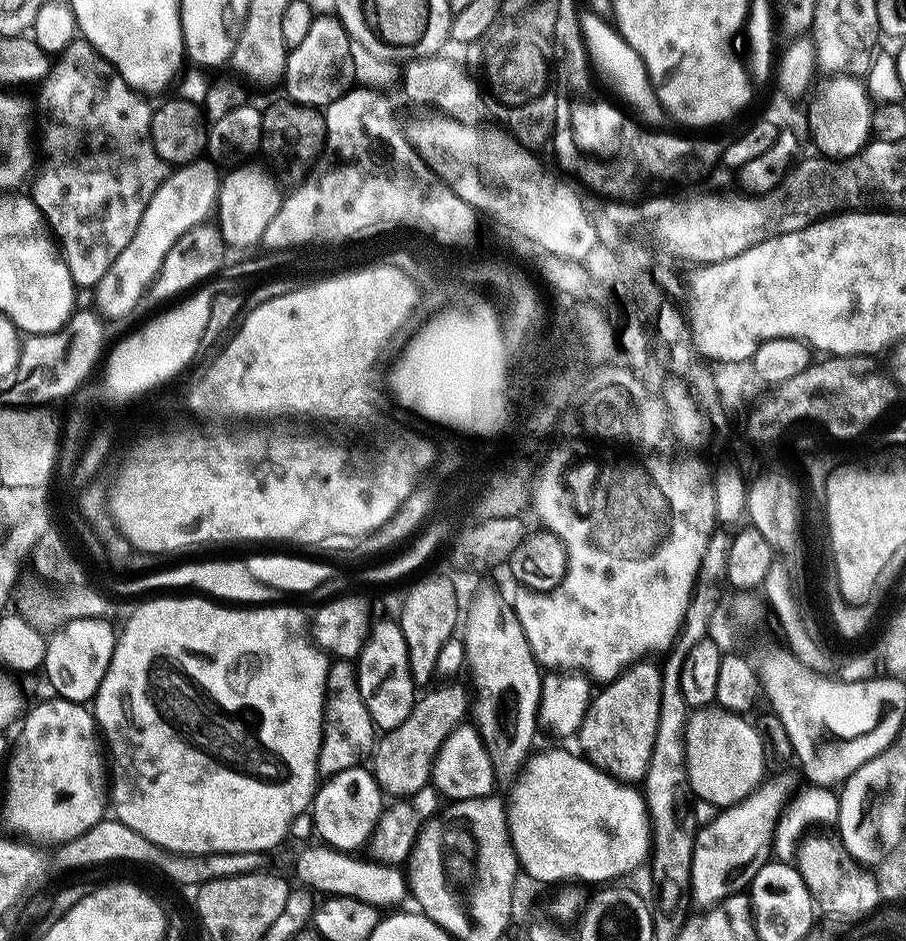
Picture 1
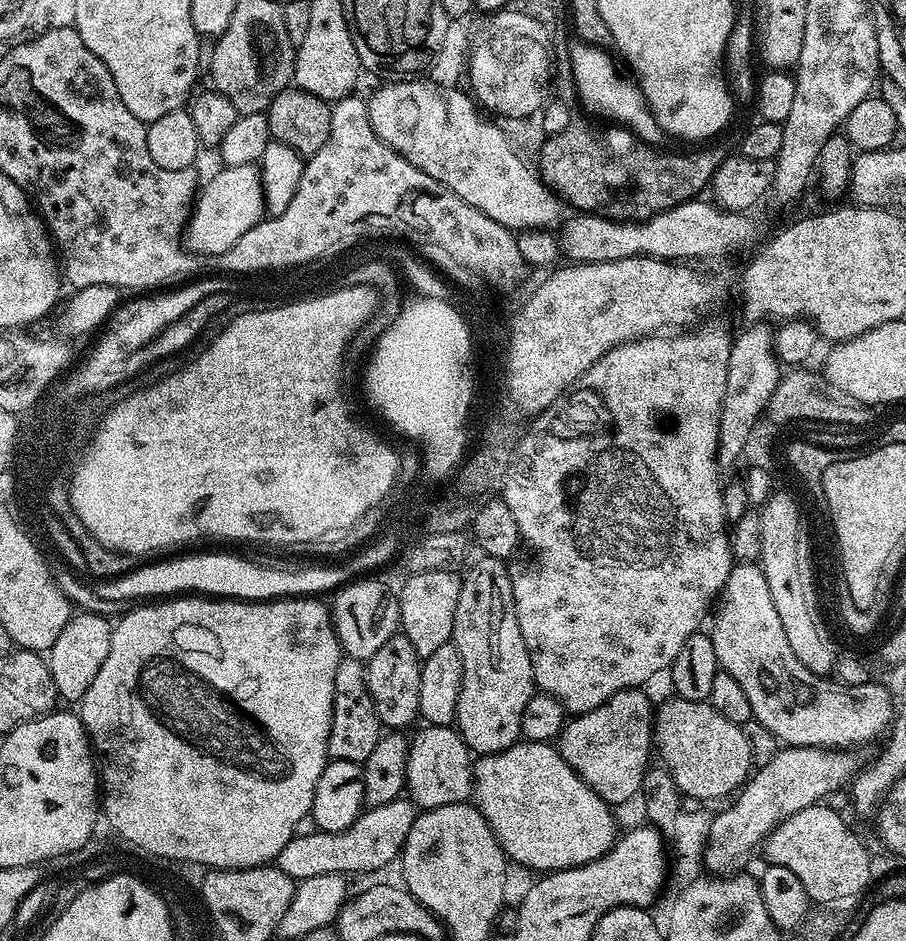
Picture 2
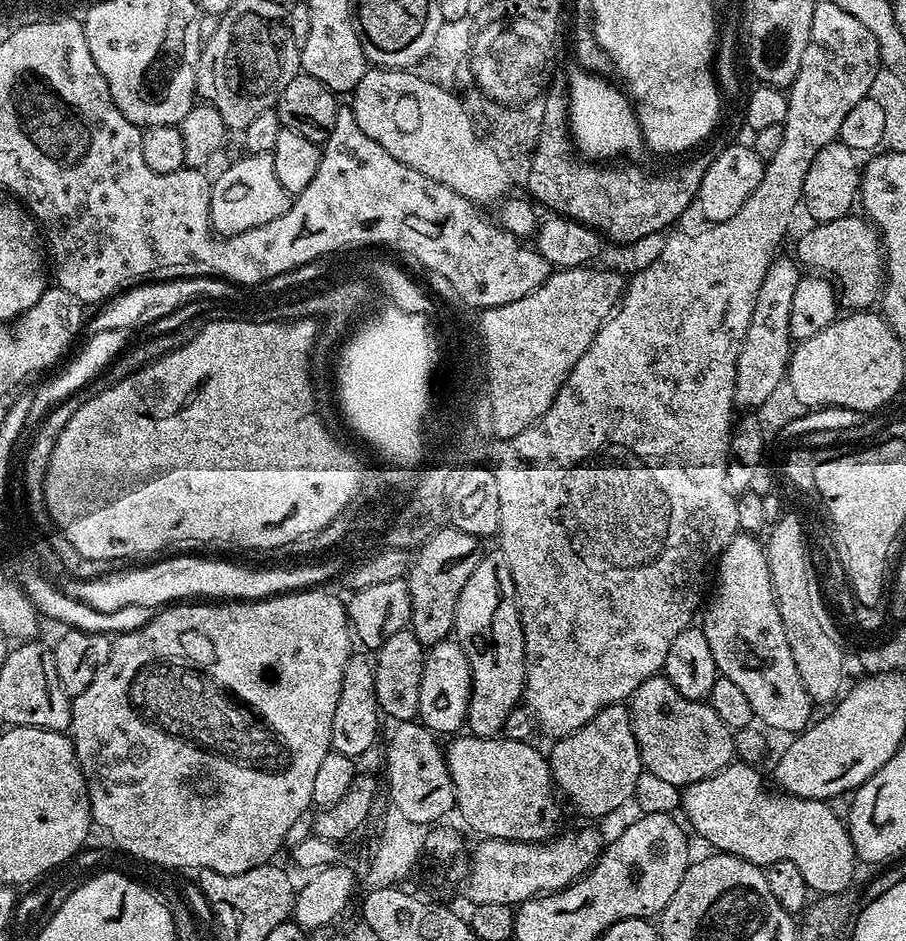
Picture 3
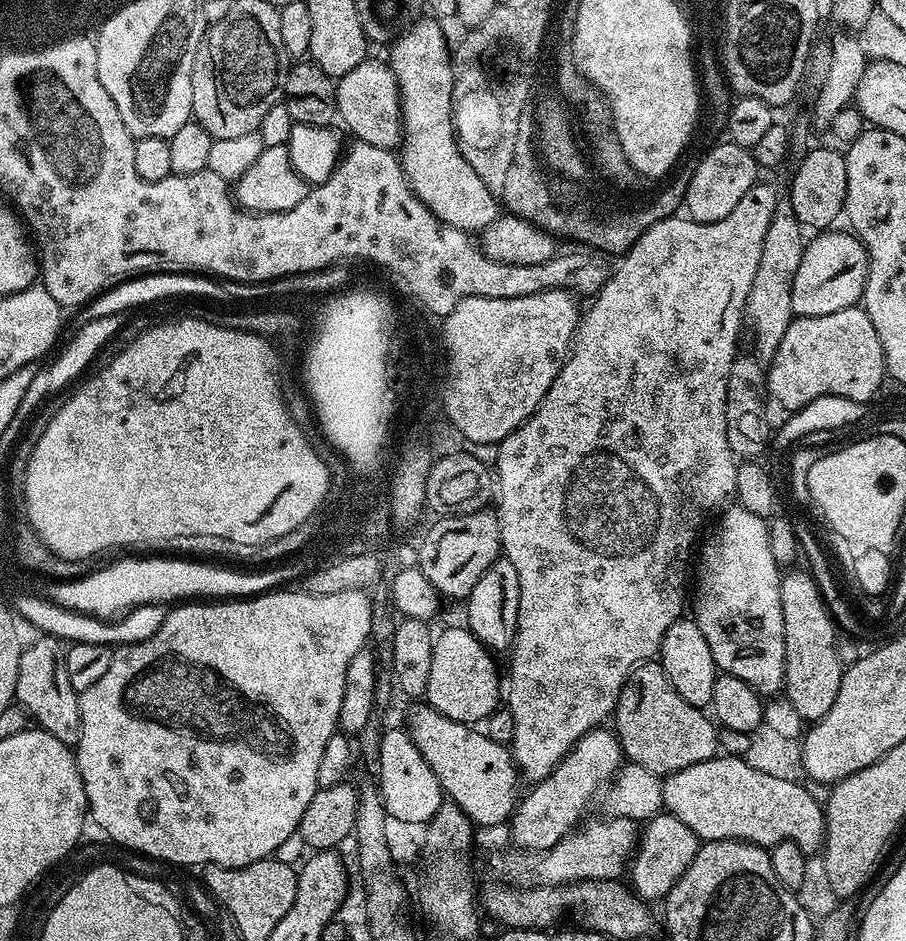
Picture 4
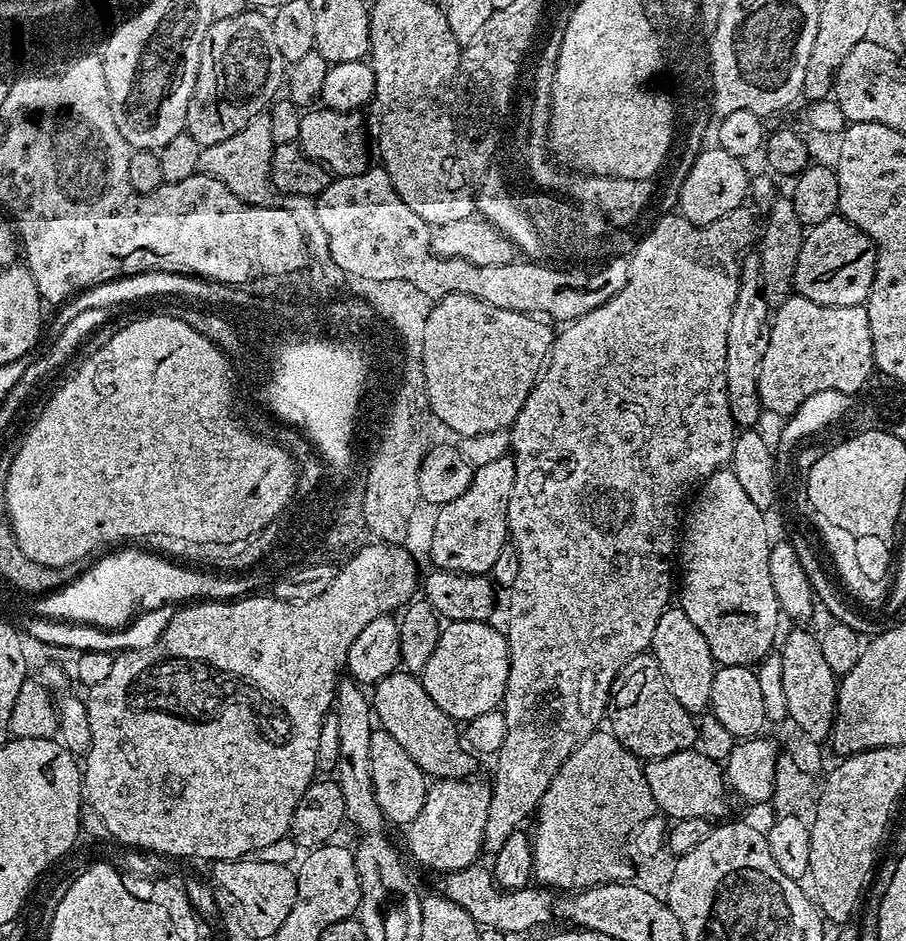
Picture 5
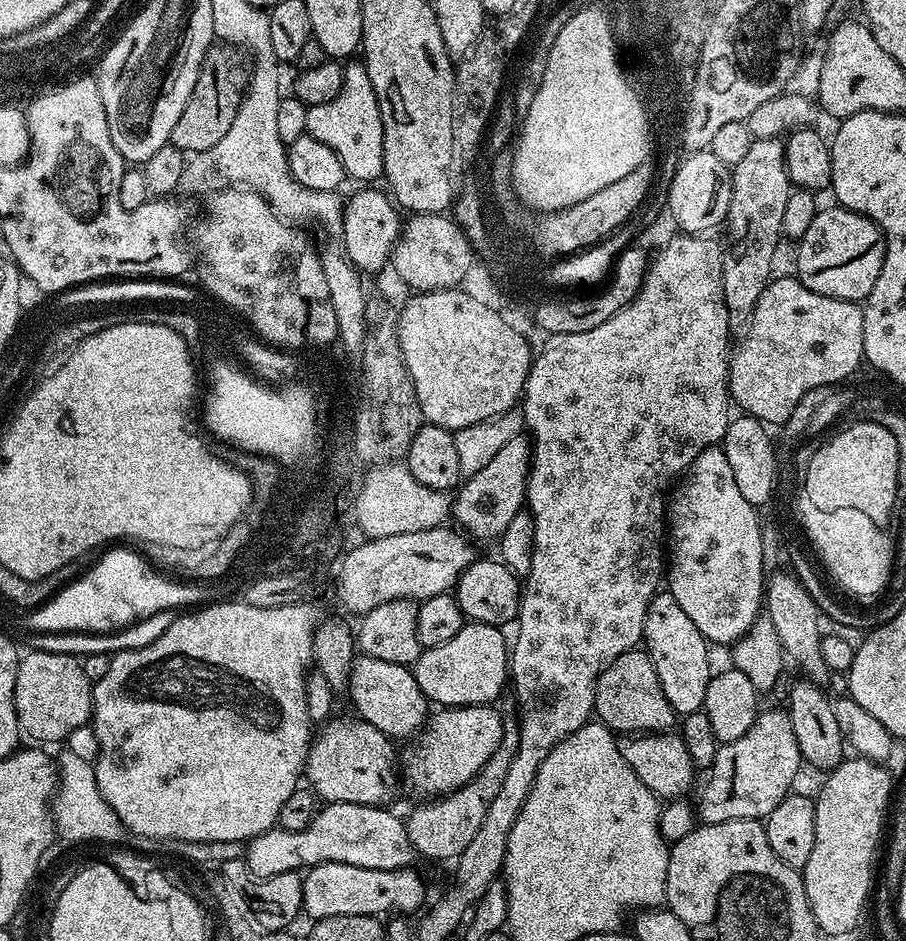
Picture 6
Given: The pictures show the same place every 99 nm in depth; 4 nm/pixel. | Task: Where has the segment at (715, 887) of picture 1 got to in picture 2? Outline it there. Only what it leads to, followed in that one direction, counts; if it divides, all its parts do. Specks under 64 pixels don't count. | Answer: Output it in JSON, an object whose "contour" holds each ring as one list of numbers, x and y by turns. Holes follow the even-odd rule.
{"contour":[[781,747,773,760,749,775,747,784,735,797,736,804,711,817,703,867,716,878,743,873,752,851,755,848,757,851,783,820,851,785,862,767,862,761,856,755,852,750]]}

